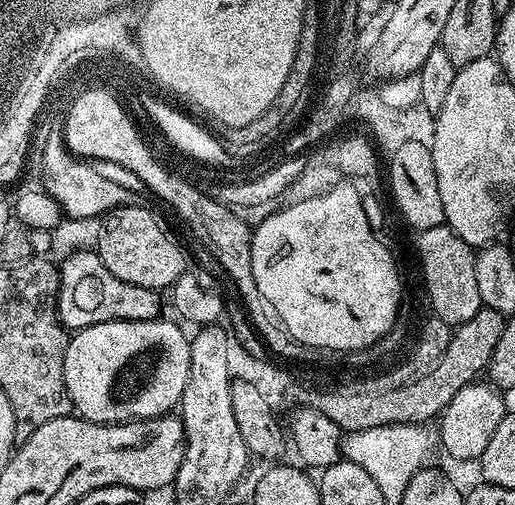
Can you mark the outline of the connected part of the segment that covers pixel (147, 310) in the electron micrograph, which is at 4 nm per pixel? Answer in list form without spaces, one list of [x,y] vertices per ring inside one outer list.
[[[77,249],[64,264],[60,264],[61,296],[58,299],[58,314],[61,322],[69,329],[90,327],[96,323],[123,321],[147,321],[162,314],[161,298],[158,292],[119,281],[107,265],[103,265],[100,255],[93,249]]]

